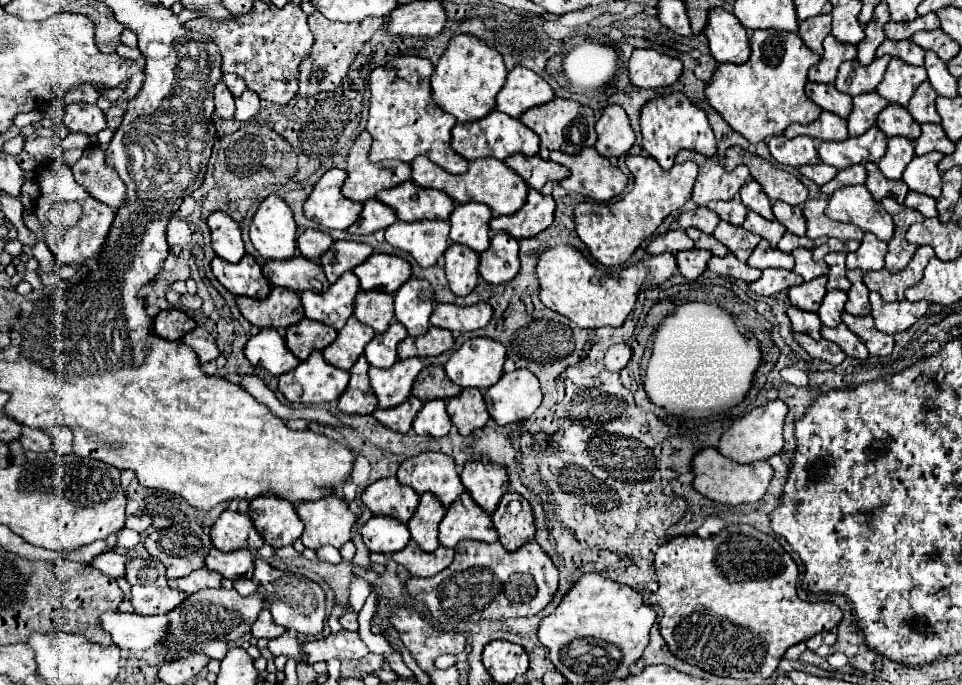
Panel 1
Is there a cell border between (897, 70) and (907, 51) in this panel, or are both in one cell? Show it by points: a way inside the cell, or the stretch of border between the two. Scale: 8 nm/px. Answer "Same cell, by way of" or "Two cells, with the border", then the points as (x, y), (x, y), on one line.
Two cells, with the border (891, 58), (901, 59), (902, 61), (905, 61), (908, 65), (924, 66)

